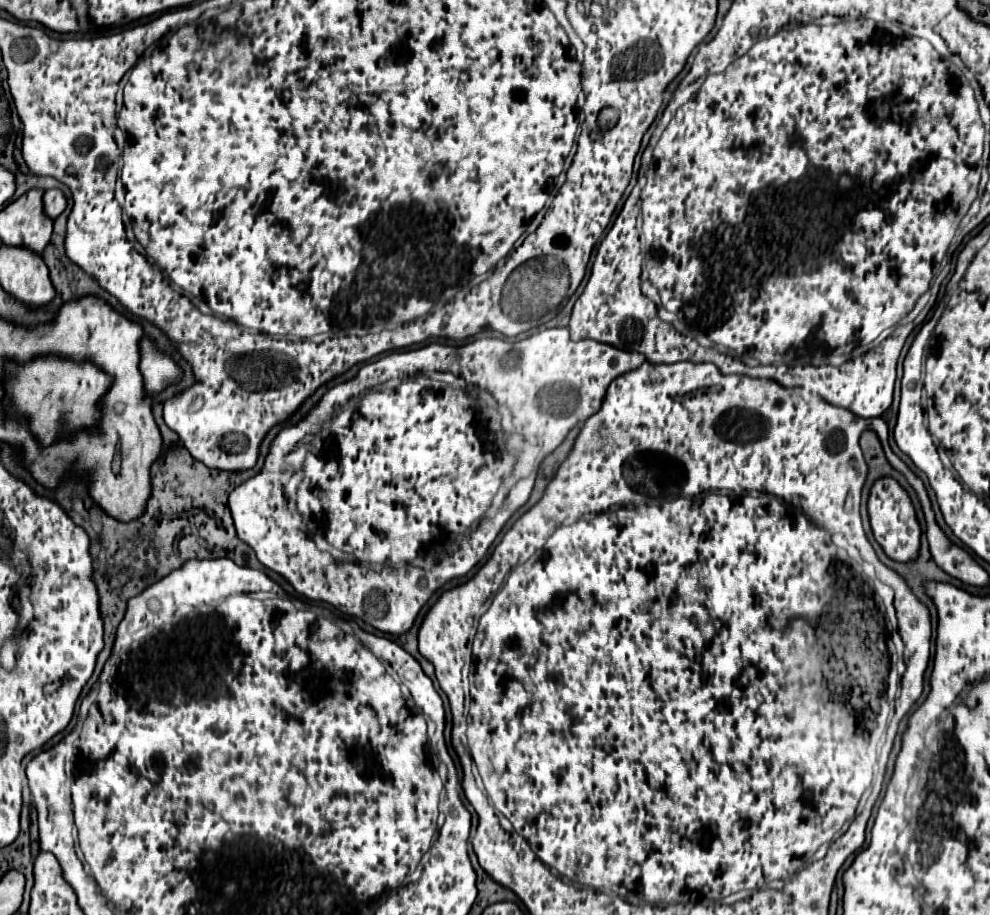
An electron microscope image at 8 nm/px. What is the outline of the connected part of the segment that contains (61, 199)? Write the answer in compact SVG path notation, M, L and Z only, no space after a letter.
M47 190L43 194L43 210L49 218L57 218L67 208L67 200L61 190Z

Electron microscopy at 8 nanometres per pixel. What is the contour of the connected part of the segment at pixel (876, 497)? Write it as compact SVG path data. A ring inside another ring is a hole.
M881 478L881 480L877 480L873 484L873 488L871 488L871 496L869 496L867 508L869 508L873 536L883 546L885 554L889 558L893 558L893 560L899 560L899 562L913 560L917 556L917 550L919 550L921 528L919 528L919 522L917 522L911 498L899 486L899 482L893 480L893 478Z

